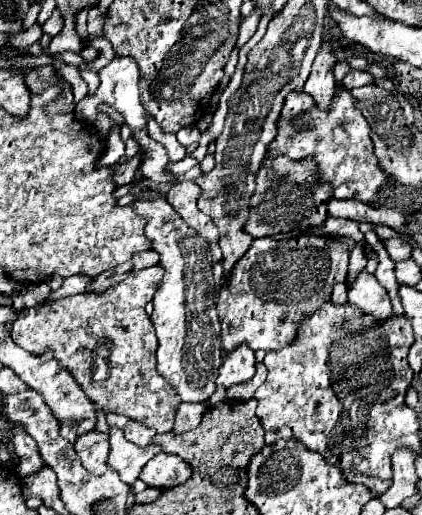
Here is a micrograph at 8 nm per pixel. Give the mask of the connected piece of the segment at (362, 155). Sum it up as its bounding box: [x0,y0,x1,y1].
[267,86,387,202]

